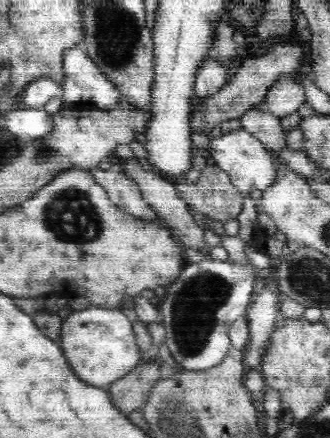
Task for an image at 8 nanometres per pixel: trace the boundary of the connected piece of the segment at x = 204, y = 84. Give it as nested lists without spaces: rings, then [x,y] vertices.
[[[208,58],[203,63],[197,74],[195,87],[196,99],[204,100],[216,95],[230,80],[228,69],[220,59]]]

